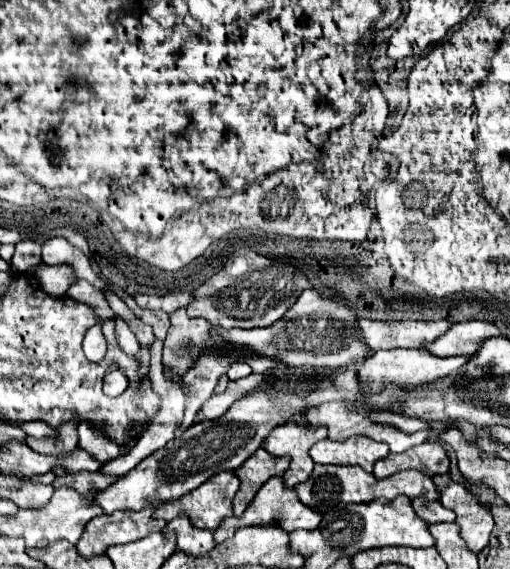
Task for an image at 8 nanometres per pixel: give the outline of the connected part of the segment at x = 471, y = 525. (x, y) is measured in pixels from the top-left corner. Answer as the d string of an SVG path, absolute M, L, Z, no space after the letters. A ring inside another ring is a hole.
M439 474L433 478L437 490L441 492L441 504L457 514L457 524L461 526L461 538L475 552L481 552L493 530L493 514L487 504L481 504L465 486L455 482L449 474Z

